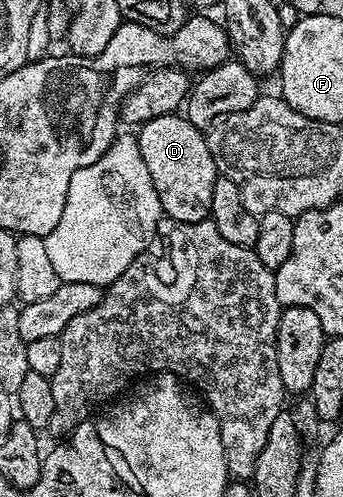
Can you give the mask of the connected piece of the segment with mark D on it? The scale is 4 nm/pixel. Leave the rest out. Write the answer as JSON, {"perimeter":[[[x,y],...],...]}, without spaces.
{"perimeter":[[[179,113],[158,116],[145,122],[138,130],[138,141],[142,160],[146,164],[146,172],[150,172],[150,180],[154,180],[154,192],[158,192],[160,209],[165,215],[169,214],[172,222],[203,222],[212,213],[212,197],[214,184],[217,180],[214,156],[210,156],[210,148],[205,131],[194,128],[187,117]]]}

